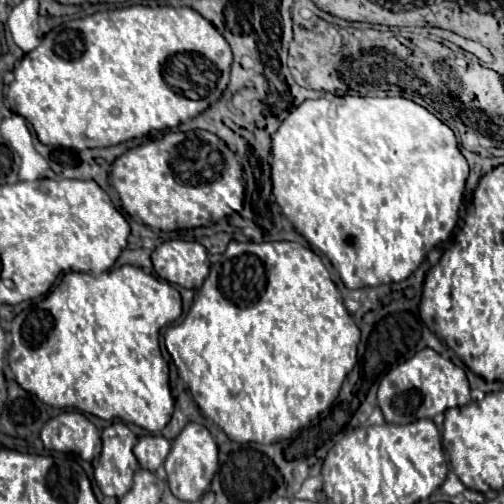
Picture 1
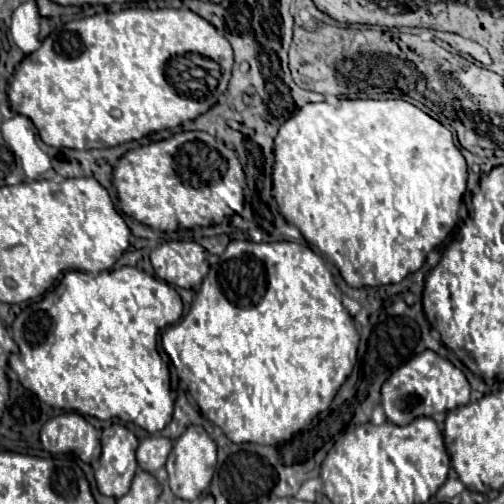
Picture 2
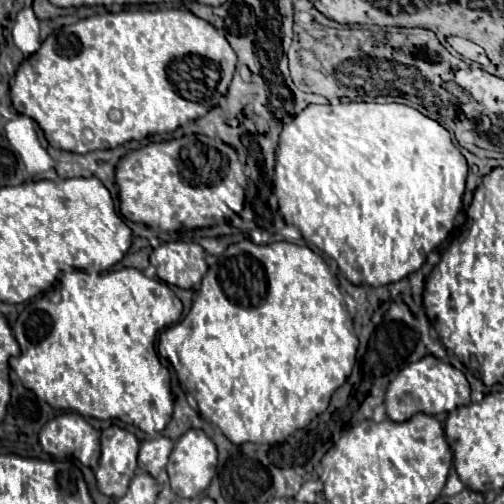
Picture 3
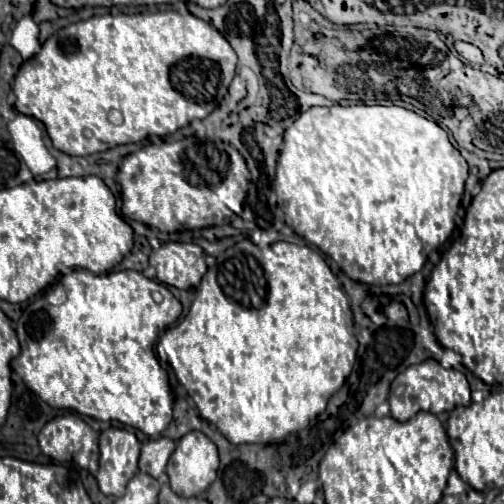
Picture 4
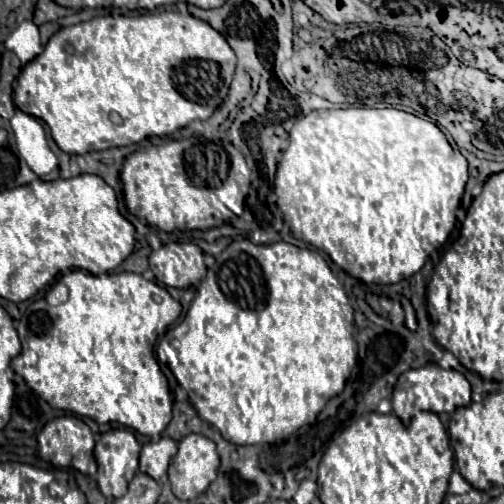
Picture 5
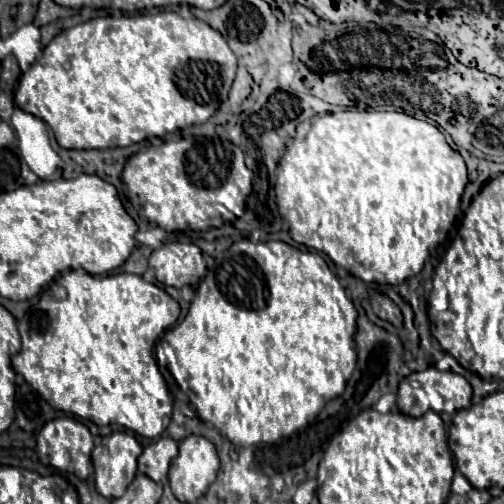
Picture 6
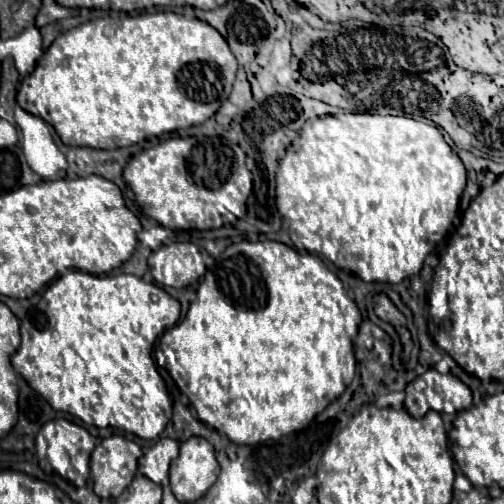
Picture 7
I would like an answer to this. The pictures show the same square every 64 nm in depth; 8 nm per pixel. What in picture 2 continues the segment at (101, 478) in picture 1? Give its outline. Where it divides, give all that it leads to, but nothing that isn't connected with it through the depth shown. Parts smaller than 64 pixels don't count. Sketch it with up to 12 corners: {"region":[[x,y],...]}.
{"region":[[122,424],[101,431],[87,463],[98,490],[120,498],[136,472],[138,438]]}

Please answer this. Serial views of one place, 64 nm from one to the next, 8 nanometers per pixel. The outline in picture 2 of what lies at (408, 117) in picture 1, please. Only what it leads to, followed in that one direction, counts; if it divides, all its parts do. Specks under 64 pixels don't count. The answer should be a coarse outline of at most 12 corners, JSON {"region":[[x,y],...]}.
{"region":[[404,100],[306,104],[286,222],[348,286],[416,272],[468,166]]}

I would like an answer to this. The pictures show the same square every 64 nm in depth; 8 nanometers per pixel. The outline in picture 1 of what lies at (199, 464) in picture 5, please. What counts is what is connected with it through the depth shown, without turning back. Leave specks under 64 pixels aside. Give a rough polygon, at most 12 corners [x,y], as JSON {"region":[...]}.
{"region":[[188,424],[164,462],[168,486],[196,502],[219,468],[202,424]]}

